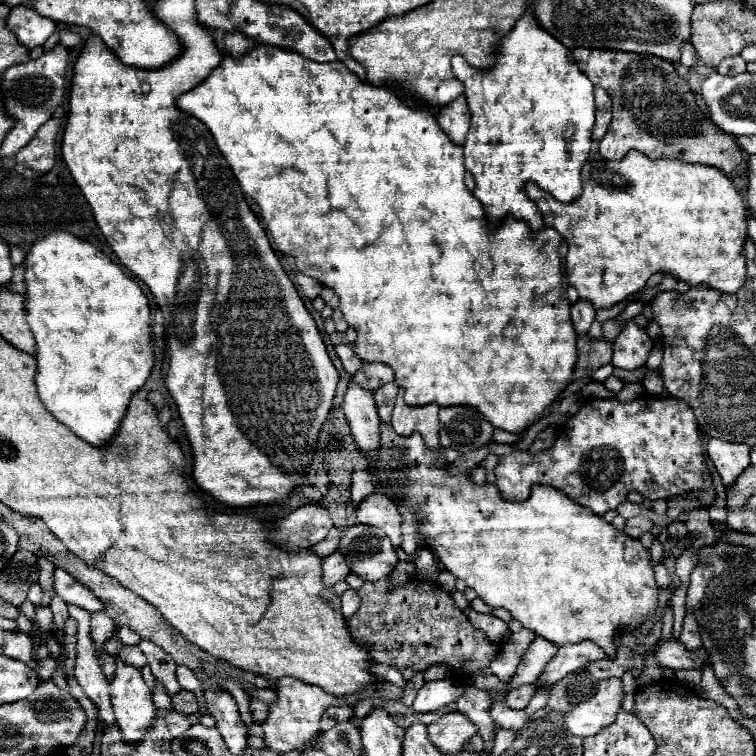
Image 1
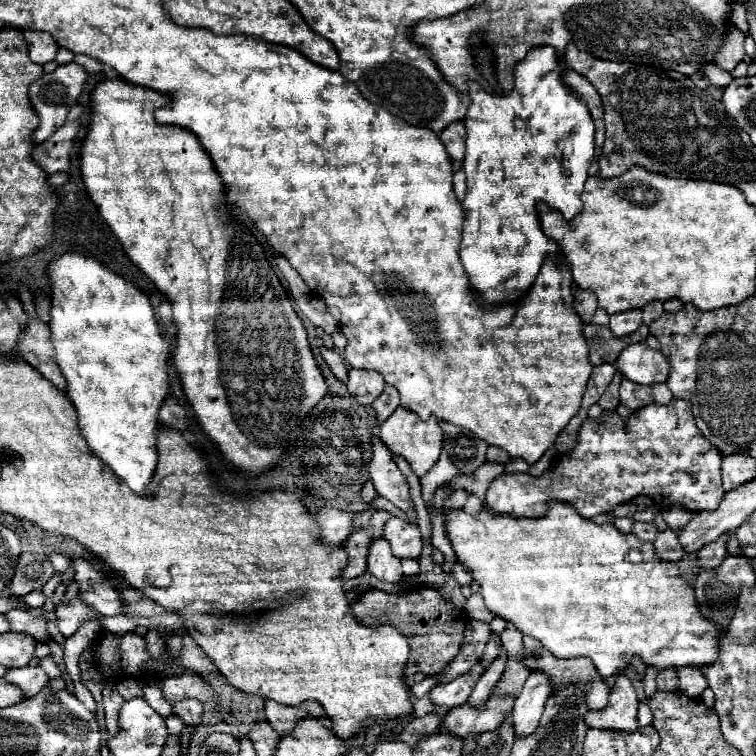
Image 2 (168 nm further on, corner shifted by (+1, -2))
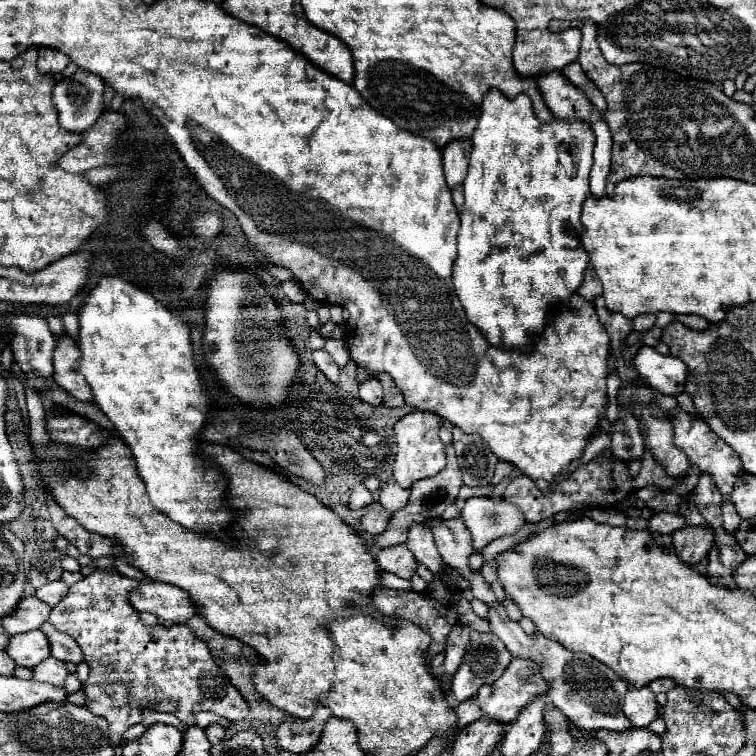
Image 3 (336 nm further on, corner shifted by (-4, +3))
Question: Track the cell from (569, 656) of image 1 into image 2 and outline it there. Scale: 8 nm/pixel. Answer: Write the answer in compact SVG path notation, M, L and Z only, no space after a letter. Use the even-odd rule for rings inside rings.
M531 671L513 707L513 725L517 737L535 731L543 715L543 705L549 695L551 695L551 683L547 683L547 675L539 675L539 671Z

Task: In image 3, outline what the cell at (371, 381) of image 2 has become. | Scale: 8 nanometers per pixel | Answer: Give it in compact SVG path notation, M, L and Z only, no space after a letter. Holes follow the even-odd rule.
M376 378L362 382L360 384L360 398L362 398L362 402L368 402L372 406L380 406L384 400L384 392L382 392L380 382Z

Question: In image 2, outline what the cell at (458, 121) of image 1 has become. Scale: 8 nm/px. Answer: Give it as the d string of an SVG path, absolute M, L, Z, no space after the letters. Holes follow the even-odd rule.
M455 121L451 123L449 127L445 127L441 133L439 133L449 157L453 159L455 163L455 171L459 169L461 161L463 161L463 121Z

